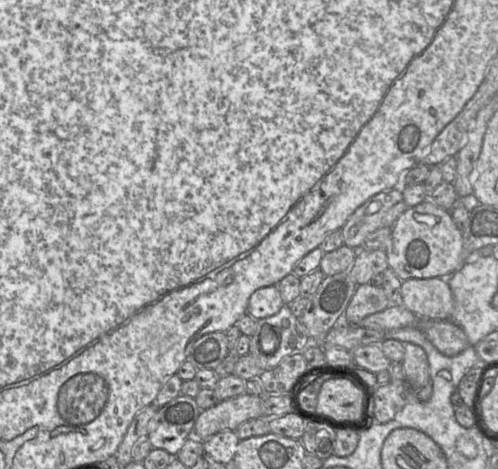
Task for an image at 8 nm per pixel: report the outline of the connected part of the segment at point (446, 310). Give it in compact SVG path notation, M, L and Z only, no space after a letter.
M447 278L404 280L400 288L400 303L423 319L449 319L454 307Z

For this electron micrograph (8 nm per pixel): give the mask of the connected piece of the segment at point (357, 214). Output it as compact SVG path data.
M400 189L374 195L359 206L341 227L344 244L360 249L369 234L383 227L392 228L406 209Z

